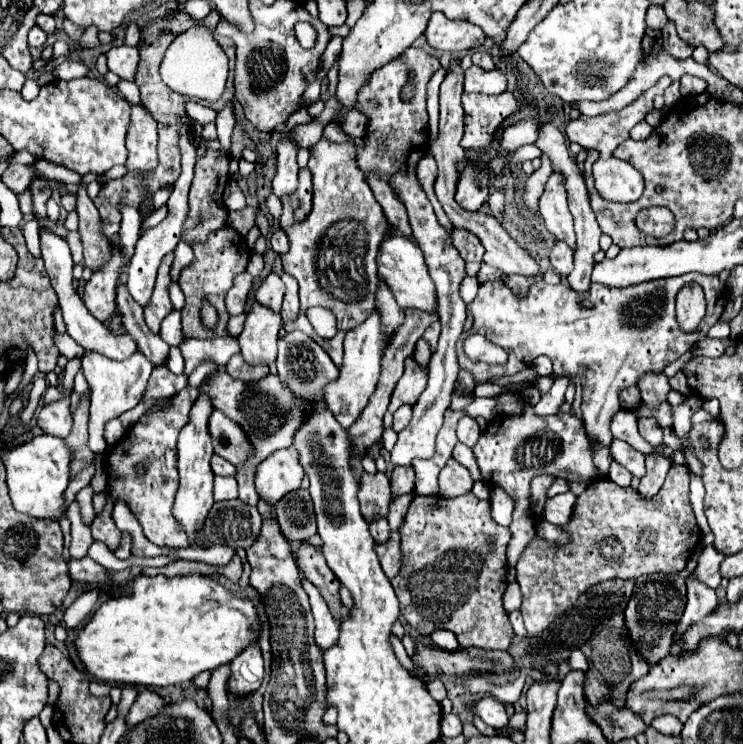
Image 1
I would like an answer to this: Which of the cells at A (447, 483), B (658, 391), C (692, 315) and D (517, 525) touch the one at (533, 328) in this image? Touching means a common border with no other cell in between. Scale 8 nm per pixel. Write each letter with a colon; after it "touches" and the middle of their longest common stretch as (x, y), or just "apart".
A: apart
B: touches (646, 374)
C: touches (675, 310)
D: touches (591, 454)

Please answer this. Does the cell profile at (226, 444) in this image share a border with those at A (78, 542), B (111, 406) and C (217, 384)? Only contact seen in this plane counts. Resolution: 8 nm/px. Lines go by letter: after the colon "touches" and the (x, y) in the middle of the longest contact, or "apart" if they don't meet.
A: apart
B: apart
C: touches (243, 433)

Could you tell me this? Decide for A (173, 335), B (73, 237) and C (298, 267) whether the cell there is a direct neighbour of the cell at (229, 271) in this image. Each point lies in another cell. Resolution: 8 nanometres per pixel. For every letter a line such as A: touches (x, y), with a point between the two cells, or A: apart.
A: touches (181, 325)
B: apart
C: apart

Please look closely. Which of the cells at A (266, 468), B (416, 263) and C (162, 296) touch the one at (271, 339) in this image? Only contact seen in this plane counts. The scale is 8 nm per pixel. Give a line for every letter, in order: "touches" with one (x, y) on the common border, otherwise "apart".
A: apart
B: apart
C: apart

